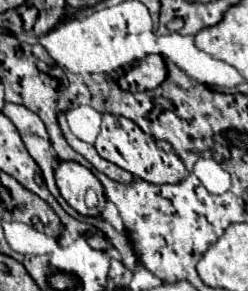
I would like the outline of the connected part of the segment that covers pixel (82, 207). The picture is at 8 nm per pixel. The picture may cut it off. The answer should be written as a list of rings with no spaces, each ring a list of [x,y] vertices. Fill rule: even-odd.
[[[60,160],[56,170],[54,170],[54,178],[56,178],[56,186],[62,194],[62,198],[80,214],[84,216],[92,216],[92,214],[102,214],[106,196],[104,196],[104,188],[100,184],[100,180],[92,174],[90,168],[74,162],[74,160]],[[92,188],[98,194],[98,206],[96,208],[88,208],[84,202],[84,194],[86,190]]]

